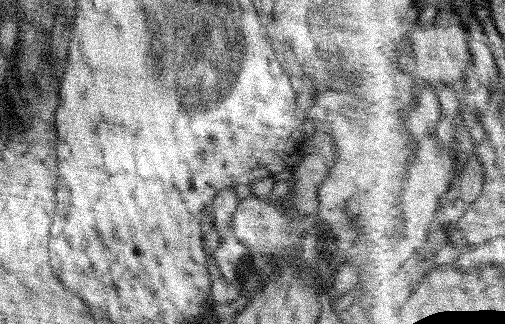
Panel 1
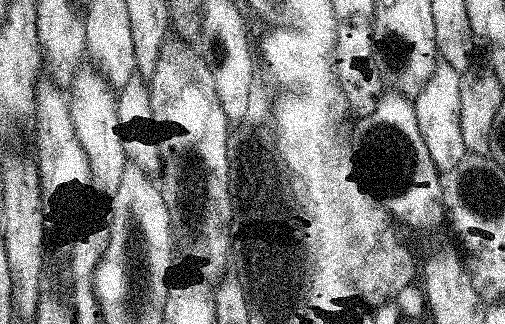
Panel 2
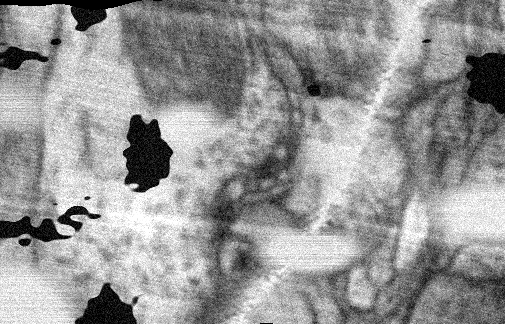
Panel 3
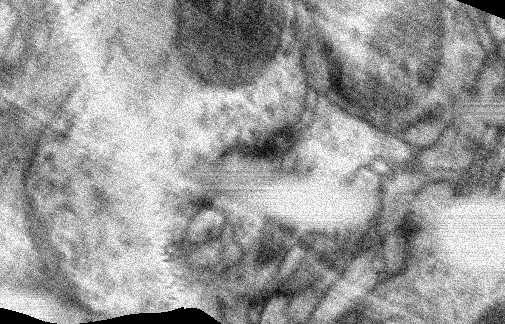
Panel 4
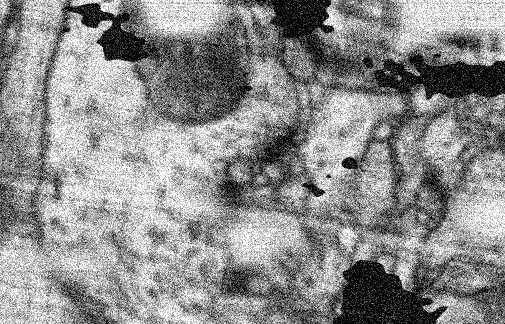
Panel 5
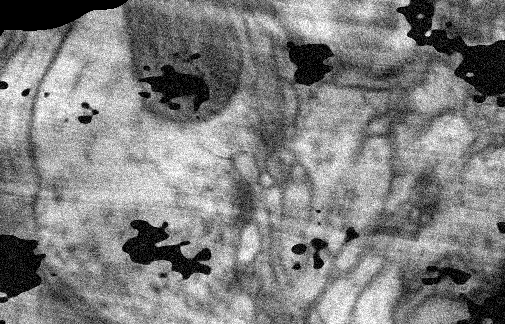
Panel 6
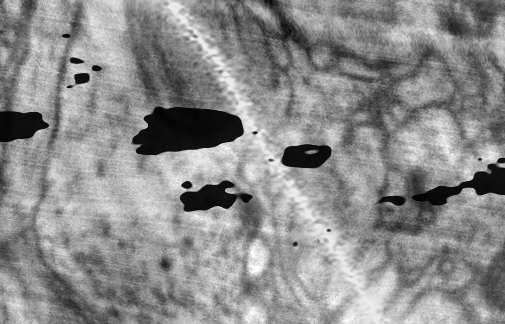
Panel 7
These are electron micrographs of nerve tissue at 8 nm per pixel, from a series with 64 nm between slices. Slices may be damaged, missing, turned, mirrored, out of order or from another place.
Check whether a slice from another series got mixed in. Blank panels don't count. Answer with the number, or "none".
2

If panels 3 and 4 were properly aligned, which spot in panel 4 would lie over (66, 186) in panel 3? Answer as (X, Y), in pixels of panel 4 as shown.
(92, 115)

